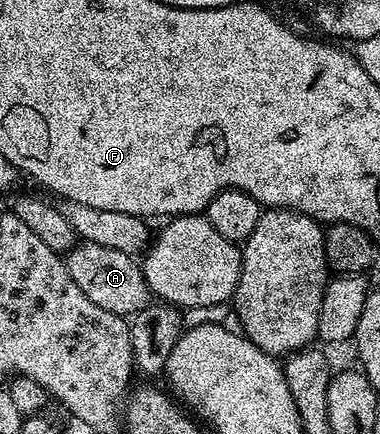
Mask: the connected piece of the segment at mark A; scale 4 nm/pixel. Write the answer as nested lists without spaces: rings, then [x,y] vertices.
[[[81,242],[68,251],[65,266],[71,272],[71,280],[83,288],[87,300],[95,300],[95,304],[99,304],[99,308],[107,308],[107,312],[132,316],[150,305],[151,295],[145,283],[145,273],[141,270],[141,262],[132,254]]]

